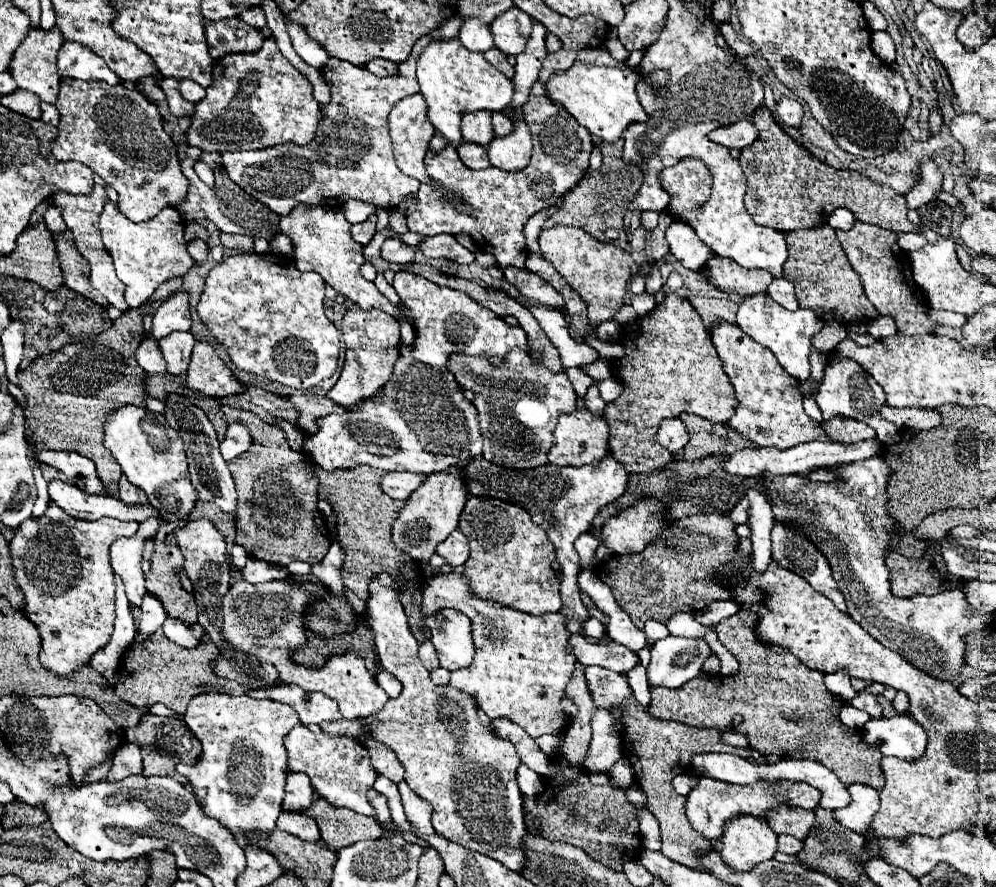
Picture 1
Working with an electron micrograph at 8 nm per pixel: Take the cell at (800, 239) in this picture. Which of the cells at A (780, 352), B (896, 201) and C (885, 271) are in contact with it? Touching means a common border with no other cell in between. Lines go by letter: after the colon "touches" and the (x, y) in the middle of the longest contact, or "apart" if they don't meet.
A: touches (813, 313)
B: touches (805, 228)
C: touches (857, 273)

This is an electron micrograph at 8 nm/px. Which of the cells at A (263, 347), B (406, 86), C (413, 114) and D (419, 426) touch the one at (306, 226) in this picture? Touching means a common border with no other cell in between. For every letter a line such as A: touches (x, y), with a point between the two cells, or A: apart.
A: touches (309, 271)
B: touches (310, 206)
C: apart
D: touches (410, 313)

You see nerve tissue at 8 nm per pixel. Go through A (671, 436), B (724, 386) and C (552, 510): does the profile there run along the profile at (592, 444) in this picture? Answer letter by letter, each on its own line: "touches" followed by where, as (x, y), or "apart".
A: apart
B: touches (609, 432)
C: touches (578, 466)

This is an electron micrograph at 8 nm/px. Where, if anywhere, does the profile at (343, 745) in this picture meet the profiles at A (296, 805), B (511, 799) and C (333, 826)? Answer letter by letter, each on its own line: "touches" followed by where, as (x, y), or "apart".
A: touches (304, 774)
B: touches (339, 735)
C: touches (347, 808)

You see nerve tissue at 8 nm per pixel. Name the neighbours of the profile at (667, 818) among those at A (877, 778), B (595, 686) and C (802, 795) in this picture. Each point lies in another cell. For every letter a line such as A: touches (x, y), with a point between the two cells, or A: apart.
A: touches (684, 722)
B: touches (624, 703)
C: touches (692, 824)

